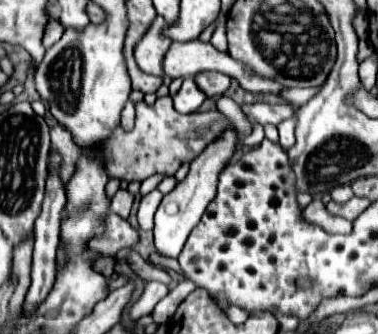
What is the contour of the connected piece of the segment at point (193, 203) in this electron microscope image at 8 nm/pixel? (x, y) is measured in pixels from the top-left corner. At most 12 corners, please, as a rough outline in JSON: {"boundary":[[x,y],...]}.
{"boundary":[[231,130],[191,162],[155,212],[155,248],[181,254],[231,158]]}

